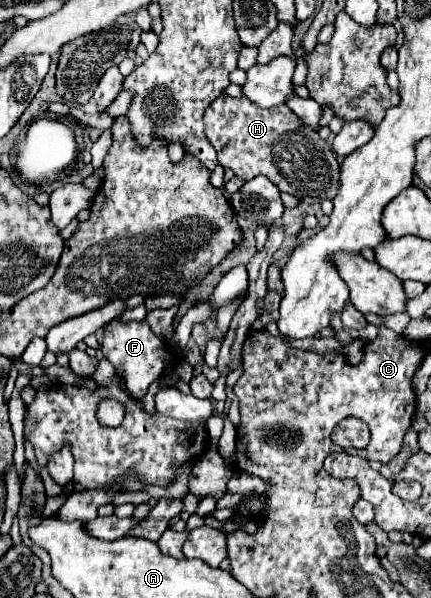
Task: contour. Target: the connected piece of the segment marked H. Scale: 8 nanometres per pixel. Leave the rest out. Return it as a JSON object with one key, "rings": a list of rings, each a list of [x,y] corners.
{"rings":[[[225,95],[225,97],[217,97],[217,101],[213,101],[213,105],[207,107],[207,111],[203,115],[203,123],[205,123],[205,135],[217,151],[219,165],[233,169],[233,173],[239,179],[249,181],[257,175],[265,175],[279,187],[279,191],[295,195],[305,205],[321,203],[325,199],[333,201],[337,197],[339,185],[341,185],[339,183],[341,169],[339,169],[335,151],[313,129],[309,129],[307,125],[301,125],[299,117],[287,105],[277,105],[277,107],[265,109],[265,107],[255,105],[247,97],[235,99],[235,97]]]}

